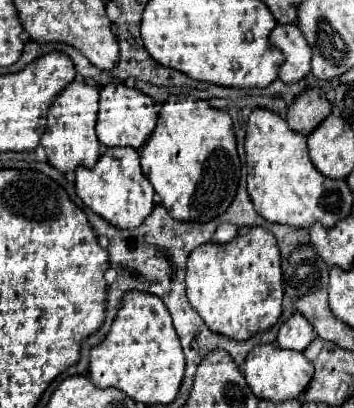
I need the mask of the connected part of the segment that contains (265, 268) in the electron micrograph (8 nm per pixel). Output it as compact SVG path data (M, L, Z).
M238 228L234 240L226 244L202 244L194 248L188 256L188 270L186 270L186 296L192 308L202 316L206 326L212 332L230 336L234 340L246 340L256 332L268 330L274 326L282 314L282 268L280 268L280 250L272 232L264 228Z

